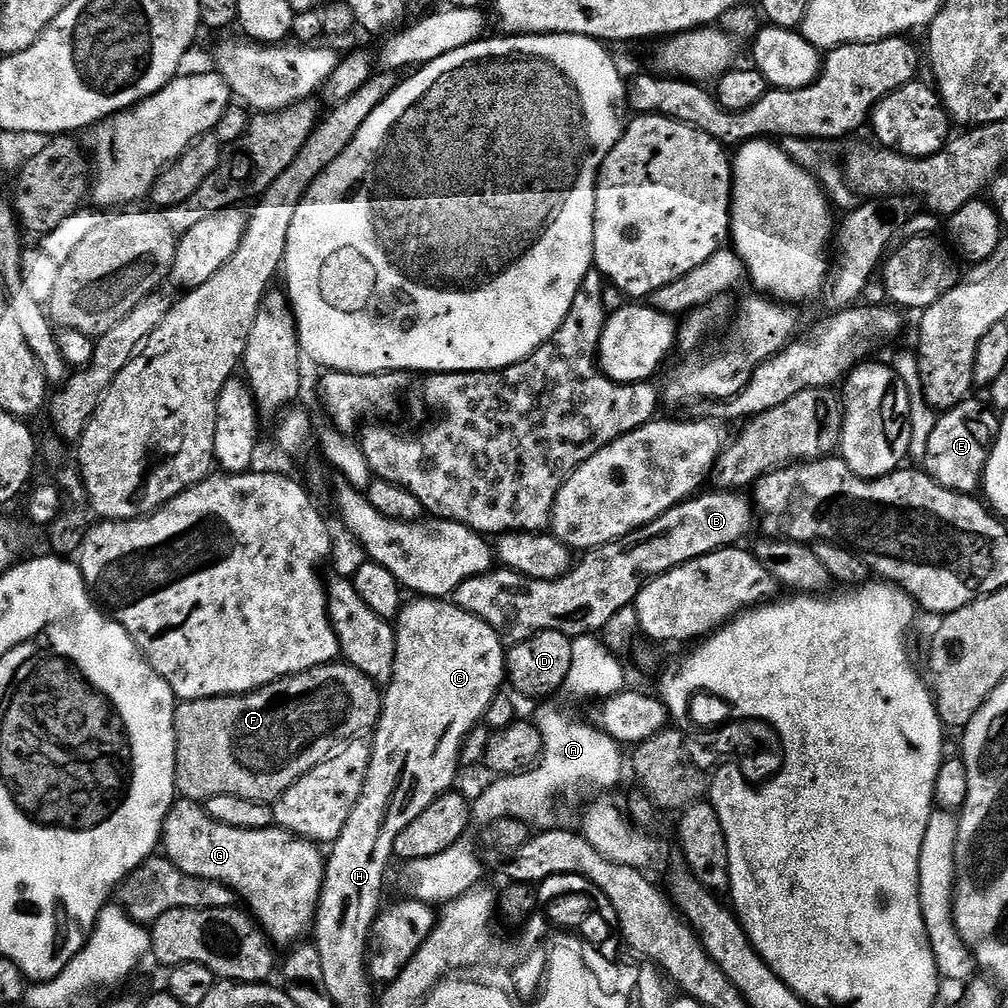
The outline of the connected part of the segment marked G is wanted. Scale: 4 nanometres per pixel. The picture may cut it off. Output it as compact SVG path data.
M181 799L169 812L162 837L163 855L172 860L178 870L231 888L241 901L244 899L248 903L246 908L252 919L276 946L295 945L305 939L303 936L307 932L309 935L313 931L326 881L326 856L320 853L320 848L319 843L296 836L279 826L262 830L238 830L234 826L226 826L209 816L207 807L186 799Z

